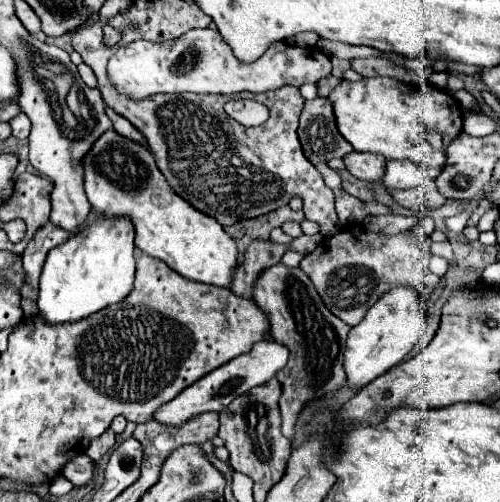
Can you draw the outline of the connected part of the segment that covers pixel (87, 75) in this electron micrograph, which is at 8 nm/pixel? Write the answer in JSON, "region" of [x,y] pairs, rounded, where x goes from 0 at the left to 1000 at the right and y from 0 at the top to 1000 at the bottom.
{"region":[[[158,127],[158,131],[154,131],[154,139],[158,139],[158,151],[162,151],[162,159],[166,159],[174,171],[182,175],[194,173],[194,155],[190,155],[186,139],[182,139],[174,127]]]}

